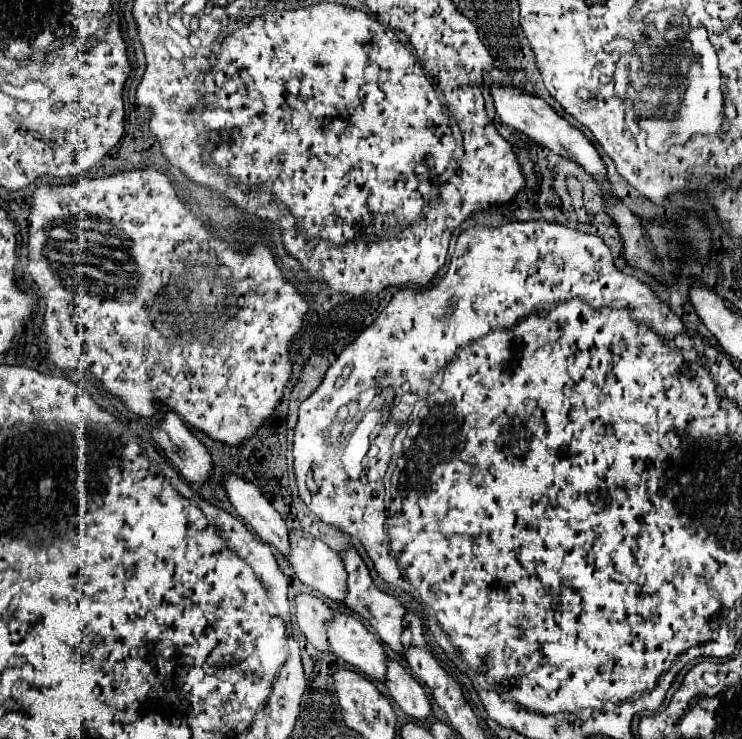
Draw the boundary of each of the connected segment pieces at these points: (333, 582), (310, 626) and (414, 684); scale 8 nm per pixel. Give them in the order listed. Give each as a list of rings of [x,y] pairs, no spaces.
[[[290,532],[290,542],[292,542],[292,550],[286,556],[286,560],[292,566],[294,574],[306,586],[322,592],[332,602],[344,602],[344,598],[346,598],[346,570],[344,570],[342,558],[334,550],[330,550],[326,544],[322,544],[320,540],[314,540],[310,534],[304,534],[304,532]]]
[[[302,594],[296,598],[296,616],[298,626],[306,640],[320,652],[330,652],[328,636],[326,636],[326,622],[330,622],[332,612],[324,600],[318,600],[310,594]]]
[[[388,660],[388,680],[386,688],[396,704],[416,720],[428,720],[432,716],[432,706],[426,690],[418,684],[418,680],[408,674],[404,666],[394,660]]]

